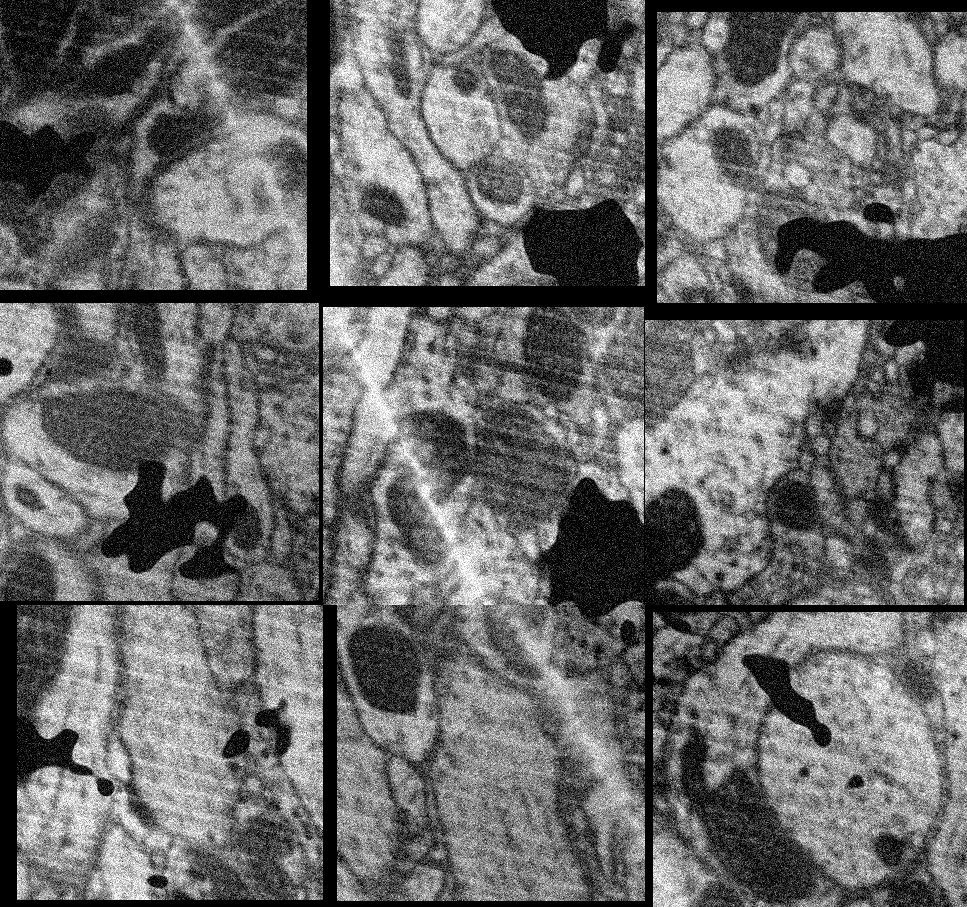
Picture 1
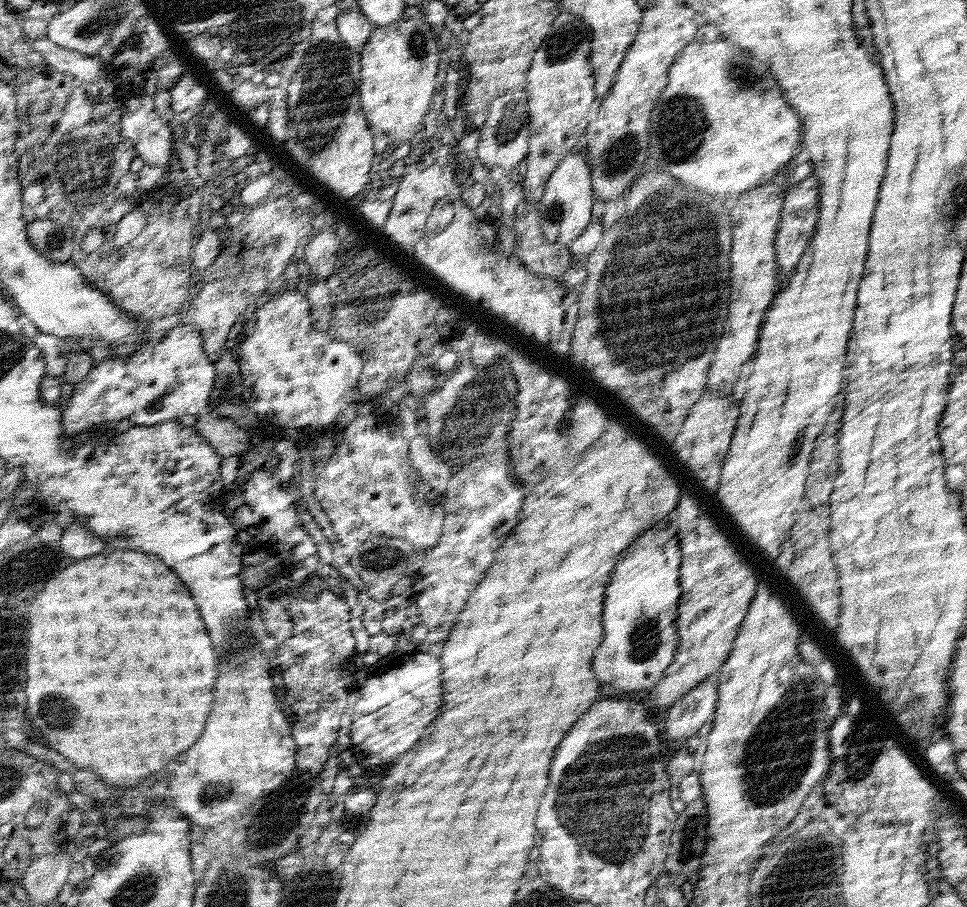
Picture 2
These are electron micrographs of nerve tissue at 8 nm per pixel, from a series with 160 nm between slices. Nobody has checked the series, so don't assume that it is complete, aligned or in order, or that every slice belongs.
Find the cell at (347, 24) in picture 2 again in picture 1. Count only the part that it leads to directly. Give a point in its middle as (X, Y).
(750, 30)

